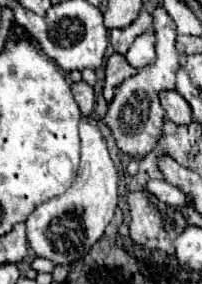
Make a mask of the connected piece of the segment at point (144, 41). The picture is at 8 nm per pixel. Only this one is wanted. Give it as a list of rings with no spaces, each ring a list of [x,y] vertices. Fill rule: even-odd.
[[[153,31],[141,33],[133,41],[133,45],[129,47],[125,57],[135,69],[143,69],[145,65],[153,65],[155,63],[155,33]]]

